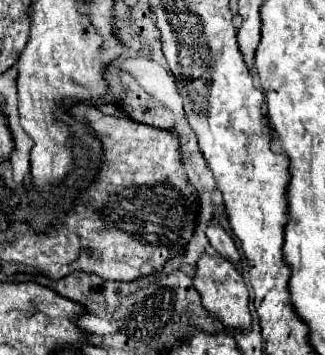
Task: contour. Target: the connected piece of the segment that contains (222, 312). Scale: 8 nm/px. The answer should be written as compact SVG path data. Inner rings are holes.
M201 254L195 274L193 274L193 284L199 290L203 298L203 306L215 314L225 326L237 328L237 330L249 330L251 328L251 312L249 312L249 292L243 282L243 276L239 270L223 258L211 256L211 254Z

